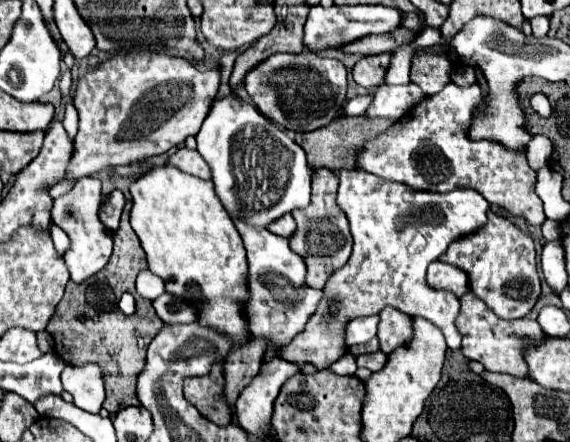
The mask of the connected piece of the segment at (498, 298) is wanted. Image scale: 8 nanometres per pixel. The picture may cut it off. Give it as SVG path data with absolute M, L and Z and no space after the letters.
M489 212L489 220L481 230L455 240L447 252L441 254L441 262L447 260L469 274L469 288L499 318L513 320L527 316L541 296L541 280L537 274L535 244L531 236L493 212Z

